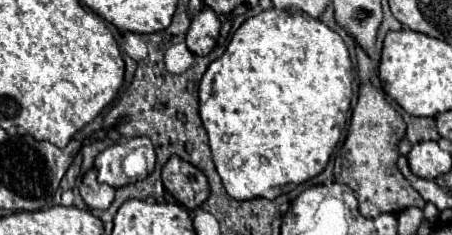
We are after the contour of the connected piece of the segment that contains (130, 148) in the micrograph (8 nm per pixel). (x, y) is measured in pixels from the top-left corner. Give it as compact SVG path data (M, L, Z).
M134 137L134 139L126 141L126 143L116 143L116 145L104 149L102 153L96 155L94 167L96 167L96 171L98 171L98 181L100 181L100 183L106 183L106 185L110 185L110 187L114 187L114 189L120 189L120 187L132 183L130 179L124 175L120 163L122 163L122 159L124 159L126 155L133 152L136 147L142 147L142 145L146 148L145 159L148 175L150 175L152 171L154 171L154 161L156 161L154 145L152 145L152 141L150 141L148 137Z

